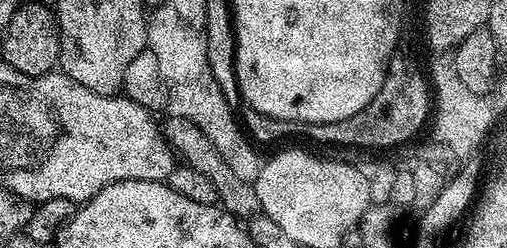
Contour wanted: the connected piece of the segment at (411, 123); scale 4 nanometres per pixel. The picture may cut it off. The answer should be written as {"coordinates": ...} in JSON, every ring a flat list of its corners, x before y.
{"coordinates":[[400,57,394,60,388,83,373,106,338,123,307,123,306,131,317,143,346,143,349,147,395,147,400,148,406,136,421,135,431,118,431,87,422,68,417,63]]}

